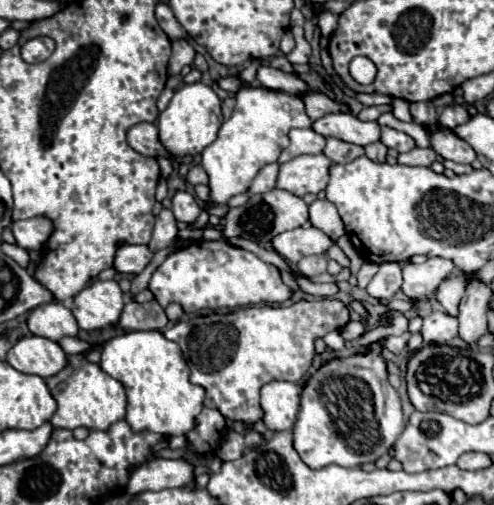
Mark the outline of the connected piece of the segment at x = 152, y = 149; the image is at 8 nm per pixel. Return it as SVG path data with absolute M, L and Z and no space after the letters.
M138 123L138 125L132 125L126 133L126 139L128 139L128 145L132 149L136 149L138 153L142 155L148 155L148 157L154 157L154 155L162 155L162 157L170 157L166 153L166 149L162 147L160 139L158 139L158 129L154 123Z

